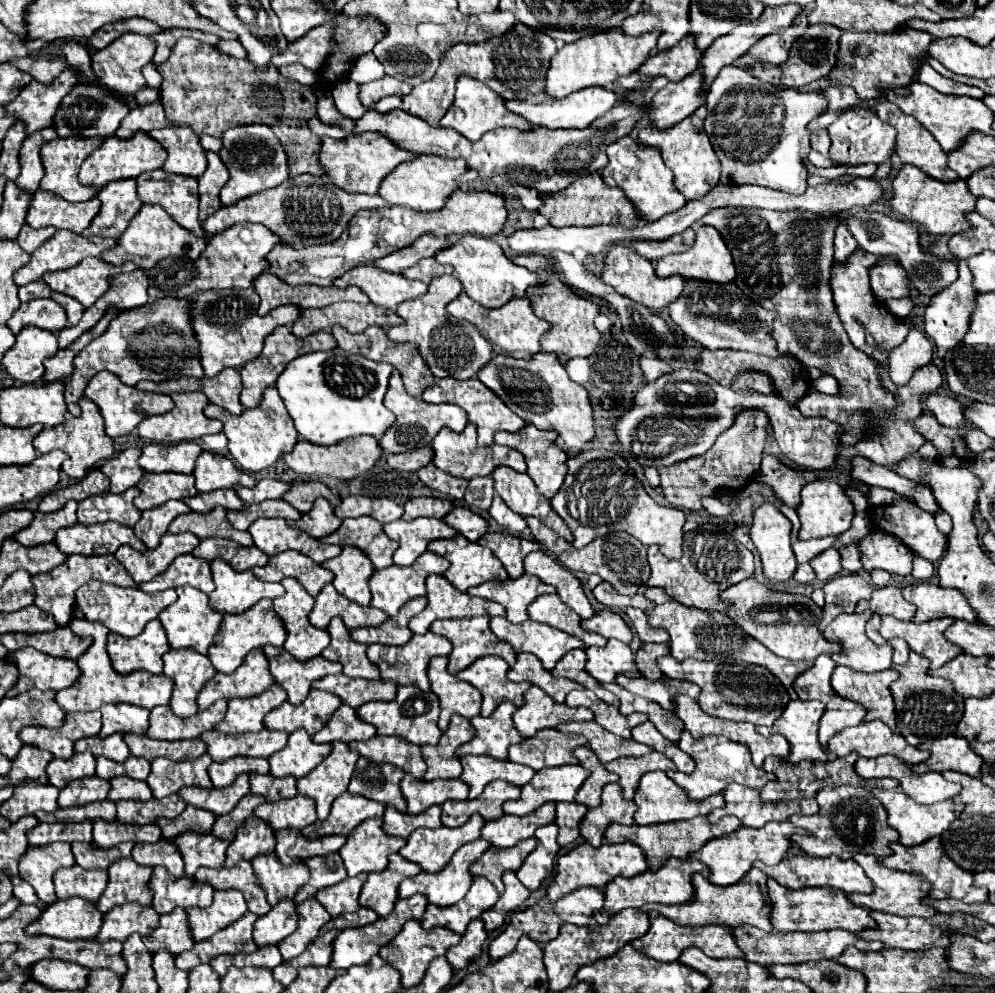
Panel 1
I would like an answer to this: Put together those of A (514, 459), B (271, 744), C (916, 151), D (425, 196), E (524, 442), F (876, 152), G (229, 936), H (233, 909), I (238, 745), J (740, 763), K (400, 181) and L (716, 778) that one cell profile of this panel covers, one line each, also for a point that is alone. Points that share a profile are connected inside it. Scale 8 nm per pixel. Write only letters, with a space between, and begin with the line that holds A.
A
B I
C
D K
E
F
G
H
J L

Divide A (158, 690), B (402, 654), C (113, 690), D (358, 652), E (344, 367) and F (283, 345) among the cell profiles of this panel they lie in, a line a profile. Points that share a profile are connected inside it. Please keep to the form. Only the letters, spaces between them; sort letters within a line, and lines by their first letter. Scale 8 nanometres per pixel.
A C
B
D
E
F

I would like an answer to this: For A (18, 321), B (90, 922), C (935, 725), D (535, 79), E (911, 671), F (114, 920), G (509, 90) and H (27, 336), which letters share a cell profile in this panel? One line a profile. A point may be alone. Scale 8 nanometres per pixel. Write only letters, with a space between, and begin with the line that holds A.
A
B
C E
D G
F
H

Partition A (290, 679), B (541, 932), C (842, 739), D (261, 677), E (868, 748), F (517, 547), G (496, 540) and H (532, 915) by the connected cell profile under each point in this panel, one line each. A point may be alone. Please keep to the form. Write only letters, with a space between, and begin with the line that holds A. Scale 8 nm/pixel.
A
B H
C E
D
F G

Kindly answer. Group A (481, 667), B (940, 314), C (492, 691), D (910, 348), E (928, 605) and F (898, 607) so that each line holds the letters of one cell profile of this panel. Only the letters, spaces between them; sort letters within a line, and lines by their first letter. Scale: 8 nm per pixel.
A C
B
D
E
F

